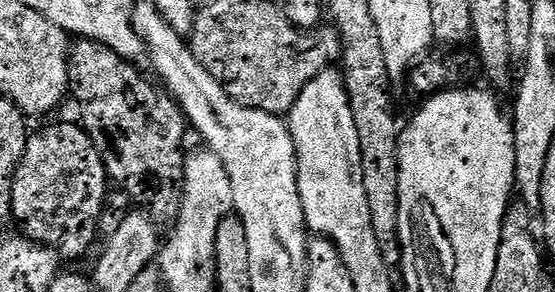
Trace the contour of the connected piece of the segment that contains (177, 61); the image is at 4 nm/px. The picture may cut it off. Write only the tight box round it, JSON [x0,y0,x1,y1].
[151,30,309,269]

